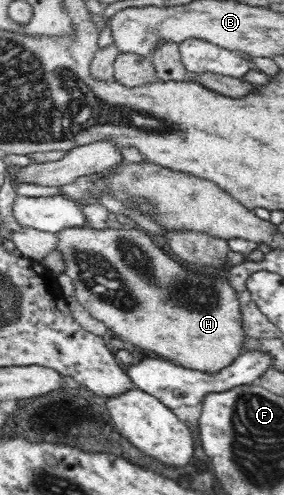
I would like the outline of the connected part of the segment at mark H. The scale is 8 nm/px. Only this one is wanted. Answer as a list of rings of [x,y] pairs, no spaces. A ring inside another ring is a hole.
[[[90,226],[74,227],[60,230],[55,233],[57,235],[57,244],[53,250],[59,251],[64,263],[63,273],[71,278],[74,286],[73,298],[84,306],[93,318],[97,318],[99,322],[103,322],[107,326],[110,335],[120,337],[123,341],[127,341],[130,345],[139,346],[139,348],[147,348],[160,356],[159,358],[175,363],[177,366],[192,368],[203,372],[219,372],[221,368],[225,368],[233,363],[243,351],[243,325],[241,324],[241,309],[239,308],[239,299],[235,289],[225,279],[225,275],[215,279],[214,271],[203,271],[201,275],[191,273],[187,268],[183,268],[183,262],[179,258],[175,260],[175,256],[167,255],[163,248],[159,248],[159,244],[155,244],[155,240],[151,239],[151,234],[139,229],[95,229]],[[187,286],[195,288],[194,297],[197,300],[187,300]]]

